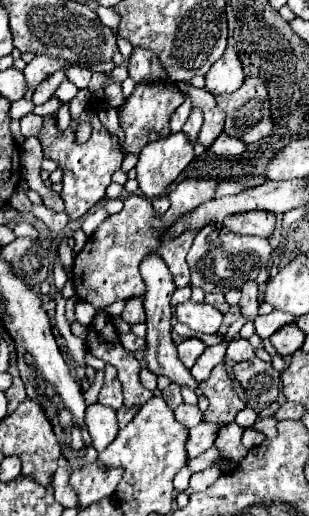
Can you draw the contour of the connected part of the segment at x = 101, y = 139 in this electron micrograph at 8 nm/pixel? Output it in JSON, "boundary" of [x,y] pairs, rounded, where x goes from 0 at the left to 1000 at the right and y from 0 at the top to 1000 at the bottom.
{"boundary":[[[278,209],[265,217],[259,236],[291,236],[298,240],[298,264],[285,275],[252,279],[239,267],[239,248],[246,236],[227,236],[227,244],[214,248],[214,256],[188,256],[181,236],[168,233],[168,225],[149,229],[149,244],[129,256],[129,275],[142,287],[142,302],[168,306],[194,318],[194,326],[207,329],[207,364],[201,364],[201,388],[214,395],[214,411],[227,422],[259,422],[272,419],[324,384],[337,384],[343,360],[362,353],[362,337],[388,326],[401,298],[375,291],[375,267],[324,240],[324,233],[311,229],[304,209]]]}

